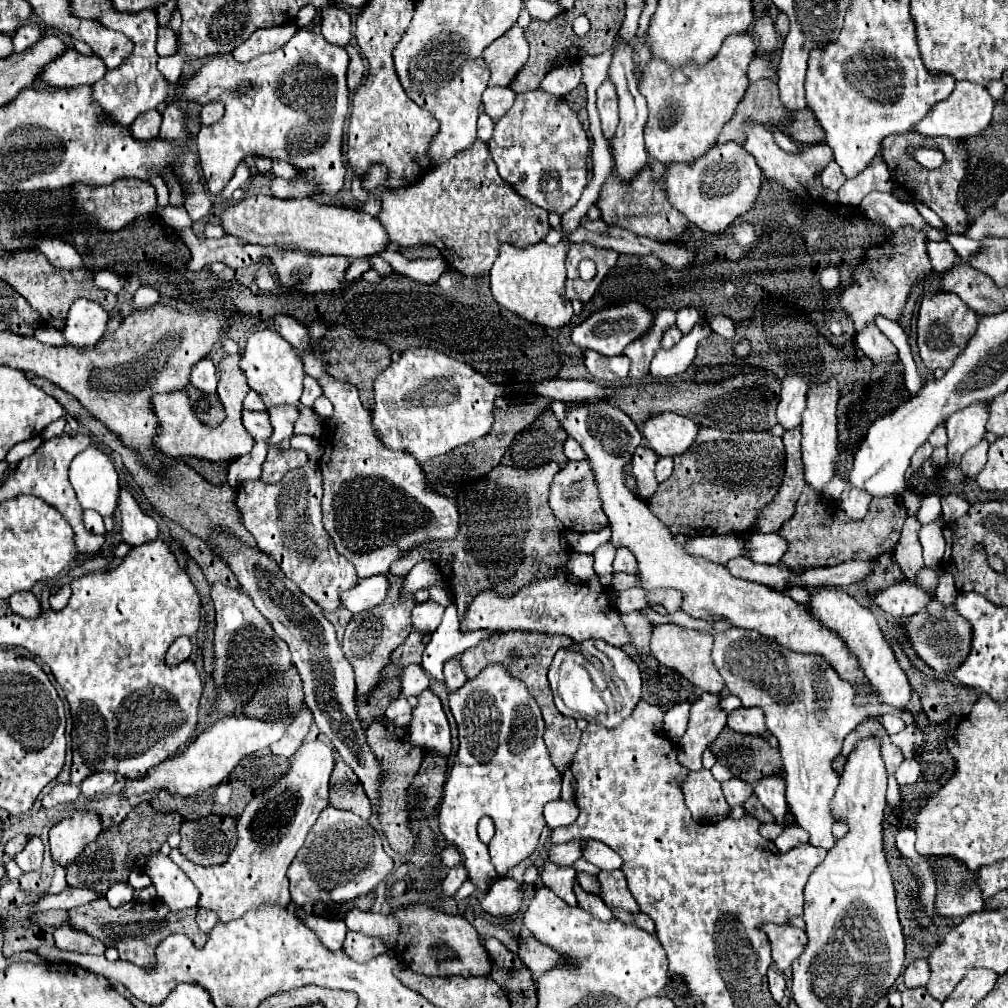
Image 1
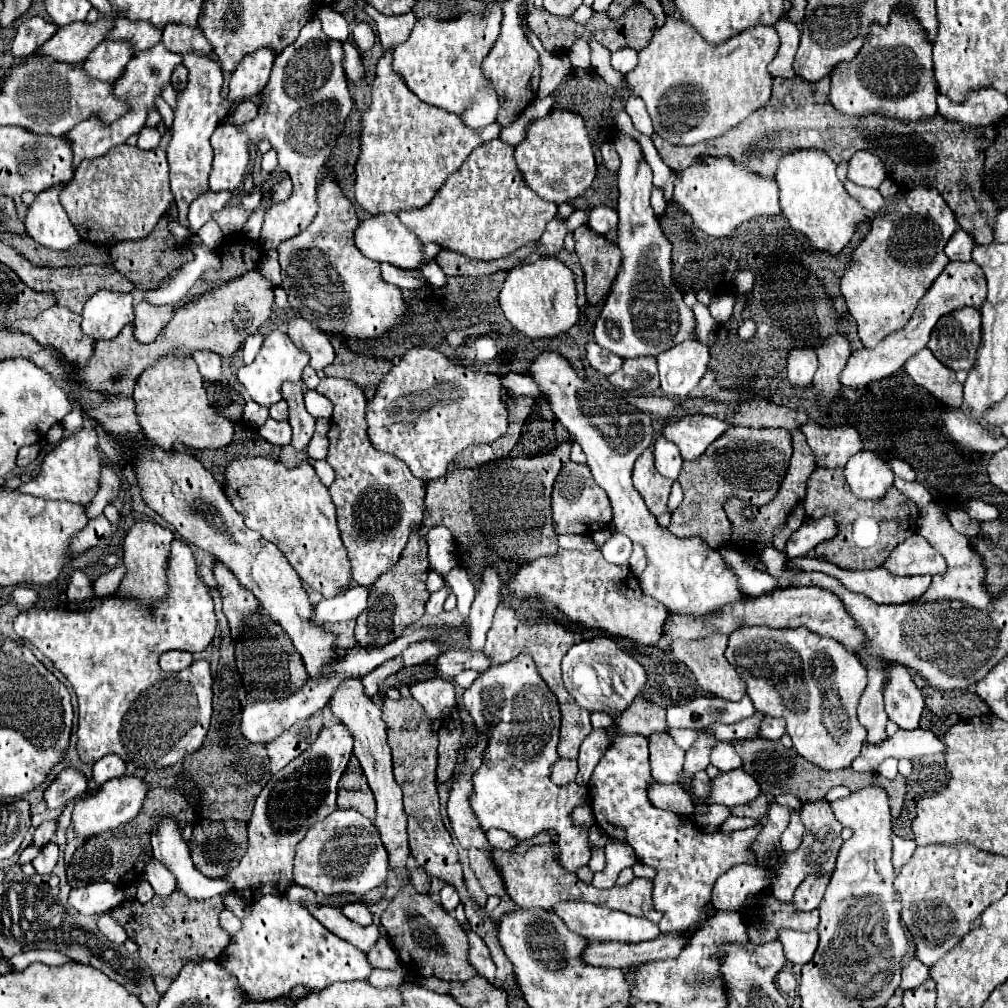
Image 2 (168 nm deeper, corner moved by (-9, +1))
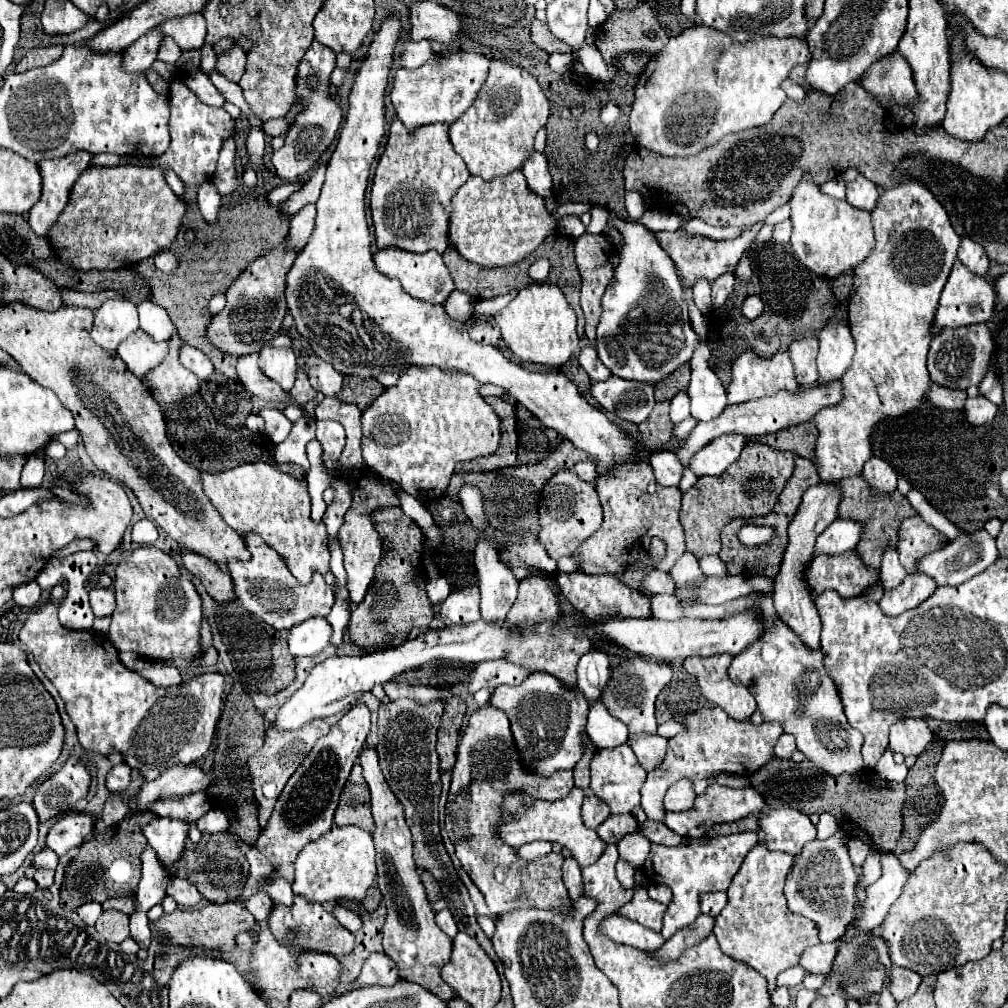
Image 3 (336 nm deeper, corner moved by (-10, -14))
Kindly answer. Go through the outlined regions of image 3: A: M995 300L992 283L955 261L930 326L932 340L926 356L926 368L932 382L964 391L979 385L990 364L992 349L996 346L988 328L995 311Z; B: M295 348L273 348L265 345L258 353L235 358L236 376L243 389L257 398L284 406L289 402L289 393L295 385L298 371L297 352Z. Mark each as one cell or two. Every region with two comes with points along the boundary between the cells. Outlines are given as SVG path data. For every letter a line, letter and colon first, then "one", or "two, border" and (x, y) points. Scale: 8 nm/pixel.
A: two, border (987, 323), (979, 322), (946, 328), (932, 337)
B: two, border (258, 353), (258, 367), (288, 393)

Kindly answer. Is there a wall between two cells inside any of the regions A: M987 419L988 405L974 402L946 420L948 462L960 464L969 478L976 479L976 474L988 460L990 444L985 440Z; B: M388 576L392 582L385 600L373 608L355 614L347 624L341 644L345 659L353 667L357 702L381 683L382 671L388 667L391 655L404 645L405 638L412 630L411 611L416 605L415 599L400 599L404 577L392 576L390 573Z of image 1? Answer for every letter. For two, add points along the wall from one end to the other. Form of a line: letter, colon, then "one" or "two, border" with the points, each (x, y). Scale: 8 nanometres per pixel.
A: two, border (984, 439), (975, 446), (972, 446), (961, 457), (960, 463)
B: one

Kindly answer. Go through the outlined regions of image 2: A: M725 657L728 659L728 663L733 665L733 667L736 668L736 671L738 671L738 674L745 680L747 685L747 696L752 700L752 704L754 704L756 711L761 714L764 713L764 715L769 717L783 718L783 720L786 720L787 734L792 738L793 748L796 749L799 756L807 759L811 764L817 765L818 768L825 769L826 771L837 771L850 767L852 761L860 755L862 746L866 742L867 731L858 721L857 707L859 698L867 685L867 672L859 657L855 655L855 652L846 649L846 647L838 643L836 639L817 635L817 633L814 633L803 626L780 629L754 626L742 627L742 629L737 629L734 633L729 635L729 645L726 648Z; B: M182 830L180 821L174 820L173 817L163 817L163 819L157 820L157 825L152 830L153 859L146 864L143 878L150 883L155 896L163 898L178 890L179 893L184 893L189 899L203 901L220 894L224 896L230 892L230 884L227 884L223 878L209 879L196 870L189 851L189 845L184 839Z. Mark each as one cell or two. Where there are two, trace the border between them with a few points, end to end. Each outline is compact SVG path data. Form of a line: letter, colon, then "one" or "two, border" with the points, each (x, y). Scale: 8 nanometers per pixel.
A: one
B: two, border (153, 858), (159, 860), (174, 876), (177, 889)

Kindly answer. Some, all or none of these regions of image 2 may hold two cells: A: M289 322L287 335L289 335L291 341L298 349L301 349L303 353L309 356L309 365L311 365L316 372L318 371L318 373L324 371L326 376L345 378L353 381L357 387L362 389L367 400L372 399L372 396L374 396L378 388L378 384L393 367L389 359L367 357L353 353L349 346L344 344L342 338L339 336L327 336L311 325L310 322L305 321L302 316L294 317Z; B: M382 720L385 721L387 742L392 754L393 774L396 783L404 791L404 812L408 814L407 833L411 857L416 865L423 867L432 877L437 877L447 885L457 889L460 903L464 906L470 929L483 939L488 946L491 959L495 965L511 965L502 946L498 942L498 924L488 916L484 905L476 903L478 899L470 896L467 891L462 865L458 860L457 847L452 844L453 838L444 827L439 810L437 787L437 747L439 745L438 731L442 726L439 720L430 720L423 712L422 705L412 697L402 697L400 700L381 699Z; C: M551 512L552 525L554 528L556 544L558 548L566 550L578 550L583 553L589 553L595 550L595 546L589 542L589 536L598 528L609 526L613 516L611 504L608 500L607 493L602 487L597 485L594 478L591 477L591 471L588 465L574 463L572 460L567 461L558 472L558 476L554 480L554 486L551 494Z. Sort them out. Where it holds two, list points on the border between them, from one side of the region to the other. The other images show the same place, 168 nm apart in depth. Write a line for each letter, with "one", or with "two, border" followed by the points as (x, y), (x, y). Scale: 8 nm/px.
A: two, border (330, 336), (330, 342), (334, 349), (334, 359), (323, 370)
B: one
C: two, border (557, 536), (559, 534), (585, 534), (588, 536)

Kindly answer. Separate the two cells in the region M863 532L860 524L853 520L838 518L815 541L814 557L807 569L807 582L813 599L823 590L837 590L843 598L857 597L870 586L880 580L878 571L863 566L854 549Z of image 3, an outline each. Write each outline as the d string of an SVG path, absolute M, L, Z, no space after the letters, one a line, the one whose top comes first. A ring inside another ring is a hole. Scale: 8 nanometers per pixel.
M838 518L815 541L814 556L839 555L852 552L857 547L863 532L853 520Z
M857 552L814 556L807 569L813 599L823 590L837 590L843 598L857 597L880 580L878 571L863 566Z

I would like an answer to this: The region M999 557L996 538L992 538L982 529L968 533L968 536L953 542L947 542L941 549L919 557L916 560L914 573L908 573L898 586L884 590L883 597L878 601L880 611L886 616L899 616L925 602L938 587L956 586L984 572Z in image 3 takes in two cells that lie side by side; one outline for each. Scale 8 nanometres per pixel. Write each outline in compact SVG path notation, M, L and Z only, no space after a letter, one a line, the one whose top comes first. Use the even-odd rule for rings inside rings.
M979 529L976 532L968 533L968 536L958 538L953 542L947 542L941 549L919 557L916 560L914 573L931 577L938 587L956 586L970 580L976 574L984 572L999 557L996 538L989 536L985 530Z
M908 573L898 586L884 590L878 606L883 615L899 616L925 602L937 588L931 577L919 573Z

